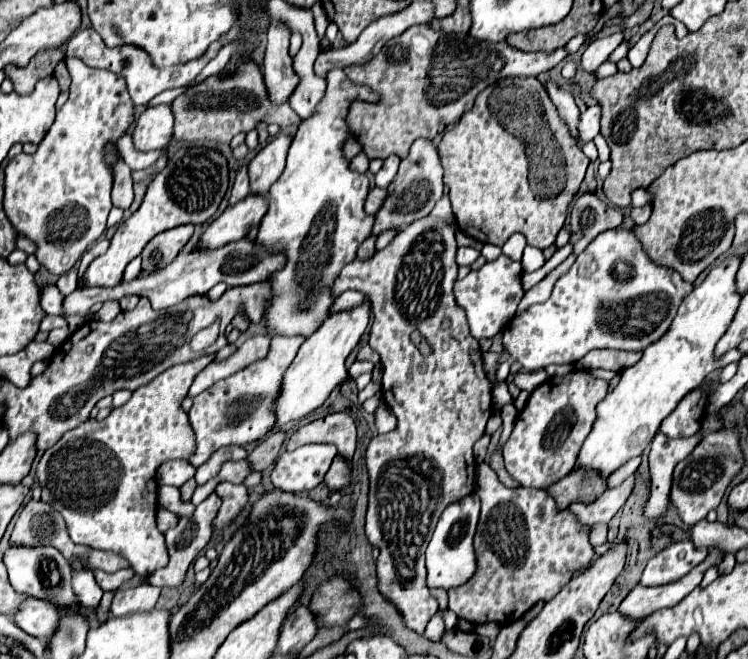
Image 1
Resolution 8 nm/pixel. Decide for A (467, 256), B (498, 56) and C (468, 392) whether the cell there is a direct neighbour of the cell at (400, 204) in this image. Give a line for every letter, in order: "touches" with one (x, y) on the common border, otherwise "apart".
A: apart
B: touches (413, 142)
C: touches (414, 220)

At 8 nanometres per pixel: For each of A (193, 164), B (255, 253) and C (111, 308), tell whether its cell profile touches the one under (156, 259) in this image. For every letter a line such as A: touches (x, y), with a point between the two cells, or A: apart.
A: touches (164, 231)
B: touches (161, 268)
C: apart

